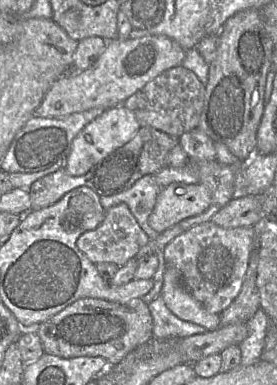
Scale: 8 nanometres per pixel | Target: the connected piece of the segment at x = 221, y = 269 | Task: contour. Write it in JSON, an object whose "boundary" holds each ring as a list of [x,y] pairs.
{"boundary":[[[209,221],[169,242],[164,248],[164,260],[177,269],[184,287],[206,311],[220,314],[239,294],[255,247],[257,233],[253,227],[223,228]]]}

